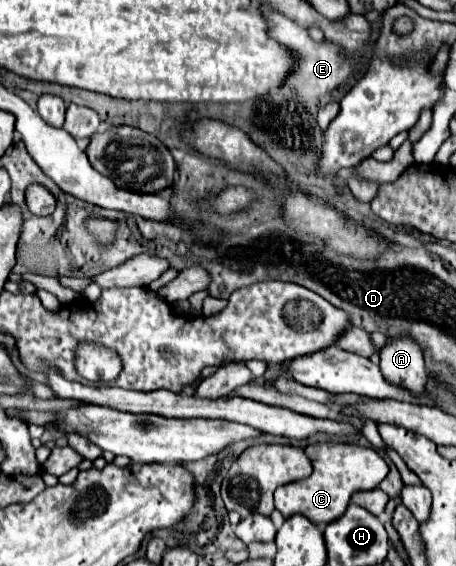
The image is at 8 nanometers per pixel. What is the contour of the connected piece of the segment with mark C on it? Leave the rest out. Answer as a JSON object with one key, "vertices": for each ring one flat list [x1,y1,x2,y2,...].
{"vertices":[[320,442,320,444,306,446,304,452,314,462,314,472,304,480,276,488,274,504,284,518,302,514,320,530,344,514,350,502,350,496,354,492,374,490,388,474,388,464,382,460,382,456,374,448,364,448,356,444]]}

